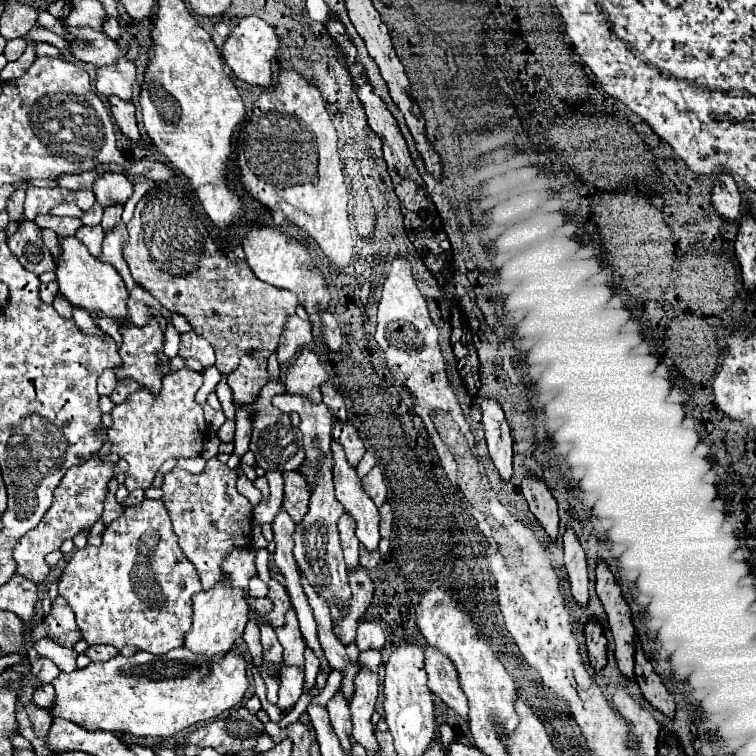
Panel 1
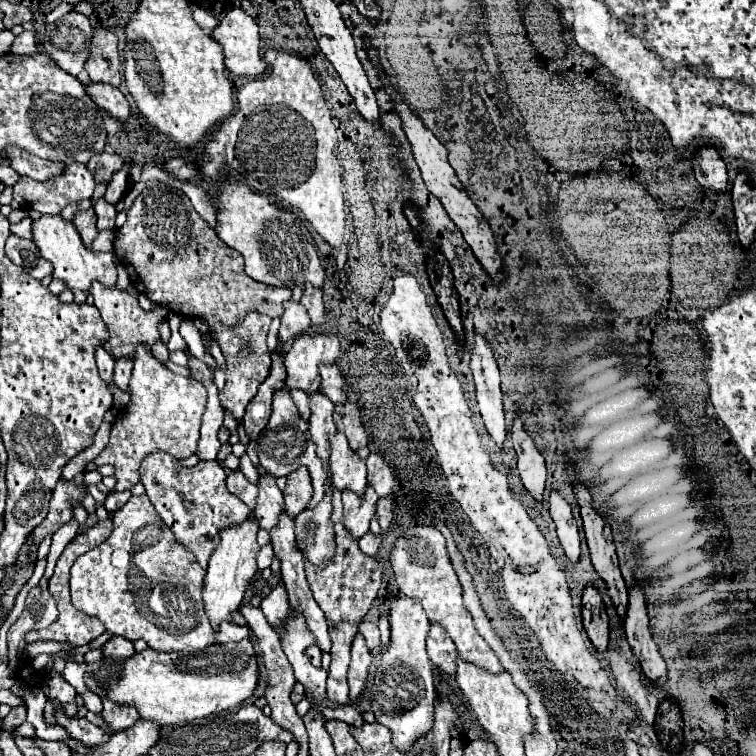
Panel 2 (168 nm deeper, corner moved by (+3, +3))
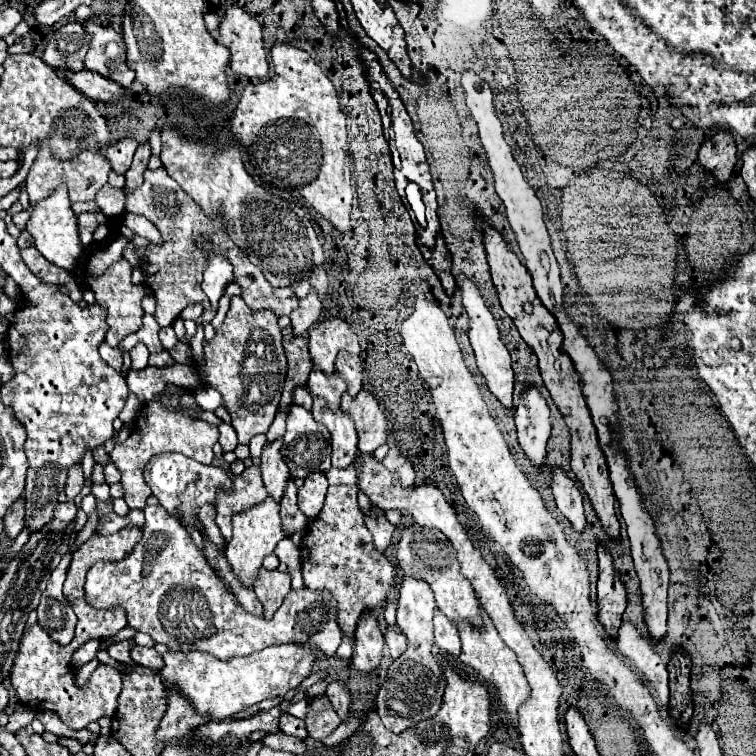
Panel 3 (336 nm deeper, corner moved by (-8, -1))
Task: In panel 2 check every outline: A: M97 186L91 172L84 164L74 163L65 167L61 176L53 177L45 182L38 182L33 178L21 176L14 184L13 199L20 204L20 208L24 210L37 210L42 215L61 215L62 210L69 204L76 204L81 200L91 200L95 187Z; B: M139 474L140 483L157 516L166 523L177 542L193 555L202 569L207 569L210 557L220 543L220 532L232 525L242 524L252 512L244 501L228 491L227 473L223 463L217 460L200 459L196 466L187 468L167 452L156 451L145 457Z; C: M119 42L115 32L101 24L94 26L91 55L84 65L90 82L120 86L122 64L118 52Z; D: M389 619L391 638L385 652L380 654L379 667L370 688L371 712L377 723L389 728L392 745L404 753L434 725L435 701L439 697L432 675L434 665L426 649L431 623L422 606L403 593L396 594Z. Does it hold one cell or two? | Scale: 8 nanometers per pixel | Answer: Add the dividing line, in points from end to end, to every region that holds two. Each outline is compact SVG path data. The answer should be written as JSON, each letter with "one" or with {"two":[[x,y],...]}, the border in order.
{"A":"one","B":"one","C":"one","D":"one"}

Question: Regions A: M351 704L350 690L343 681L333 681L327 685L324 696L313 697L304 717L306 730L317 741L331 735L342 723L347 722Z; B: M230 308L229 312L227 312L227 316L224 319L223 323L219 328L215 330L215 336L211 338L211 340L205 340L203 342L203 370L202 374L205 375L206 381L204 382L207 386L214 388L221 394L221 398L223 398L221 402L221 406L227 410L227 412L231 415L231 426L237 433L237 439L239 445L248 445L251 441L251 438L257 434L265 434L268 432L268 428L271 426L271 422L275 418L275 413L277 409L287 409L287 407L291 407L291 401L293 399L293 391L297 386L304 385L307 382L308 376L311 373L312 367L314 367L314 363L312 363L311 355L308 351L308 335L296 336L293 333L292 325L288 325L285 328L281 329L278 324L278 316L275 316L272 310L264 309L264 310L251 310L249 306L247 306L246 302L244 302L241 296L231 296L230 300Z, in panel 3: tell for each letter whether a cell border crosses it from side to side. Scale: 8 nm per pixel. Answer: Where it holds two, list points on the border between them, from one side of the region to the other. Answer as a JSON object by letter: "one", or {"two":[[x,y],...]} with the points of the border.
{"A":{"two":[[325,695],[334,708],[342,721]]},"B":{"two":[[282,329],[281,343],[287,362],[287,370],[278,408]]}}

